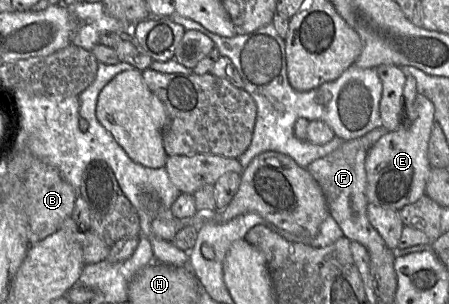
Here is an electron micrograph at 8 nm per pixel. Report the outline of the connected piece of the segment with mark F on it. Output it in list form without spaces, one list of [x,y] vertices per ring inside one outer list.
[[[362,137],[346,140],[329,155],[310,163],[306,169],[320,185],[329,215],[337,222],[344,236],[361,243],[372,253],[382,253],[387,247],[367,217],[369,202],[365,161],[371,147]]]

